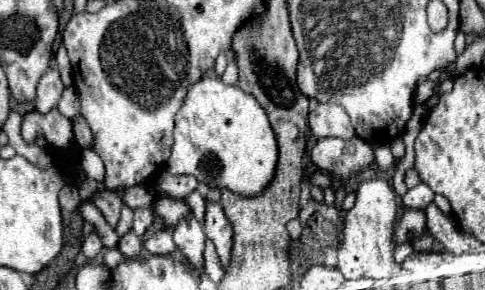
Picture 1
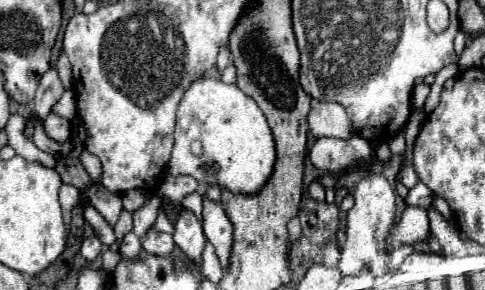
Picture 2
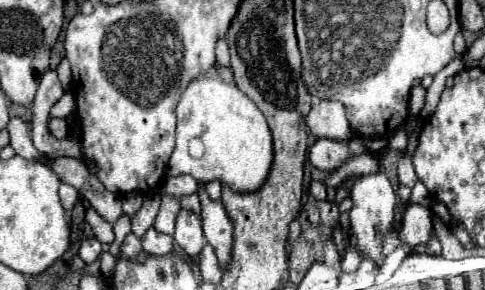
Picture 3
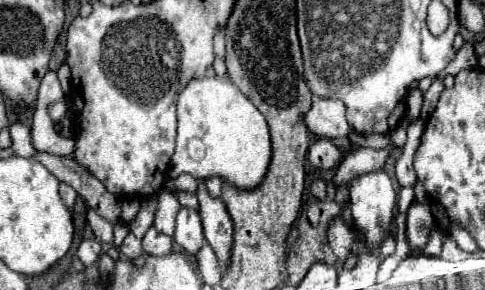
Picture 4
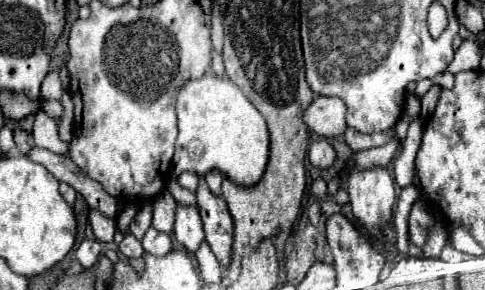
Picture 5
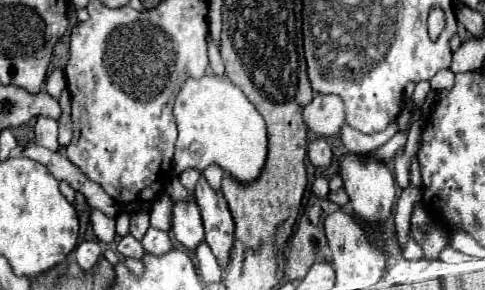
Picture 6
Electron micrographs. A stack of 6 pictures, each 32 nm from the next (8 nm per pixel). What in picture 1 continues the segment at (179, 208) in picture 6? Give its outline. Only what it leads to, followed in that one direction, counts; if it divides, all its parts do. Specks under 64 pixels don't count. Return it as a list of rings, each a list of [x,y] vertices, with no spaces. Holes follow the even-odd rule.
[[[188,214],[176,224],[174,242],[180,248],[180,252],[188,258],[190,264],[194,264],[196,268],[202,268],[202,252],[204,252],[206,236],[204,236],[202,224],[192,214]]]

